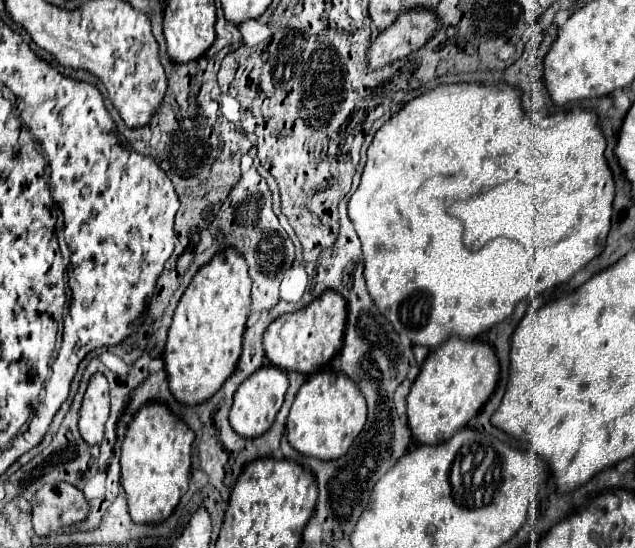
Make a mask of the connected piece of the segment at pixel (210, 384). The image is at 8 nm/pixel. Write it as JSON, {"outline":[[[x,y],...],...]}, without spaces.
{"outline":[[[234,249],[218,253],[206,263],[184,291],[168,331],[164,365],[172,395],[182,405],[208,401],[234,373],[242,353],[242,335],[250,311],[250,275],[246,261]]]}

